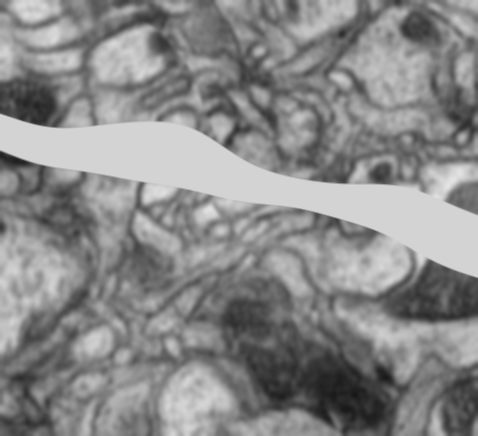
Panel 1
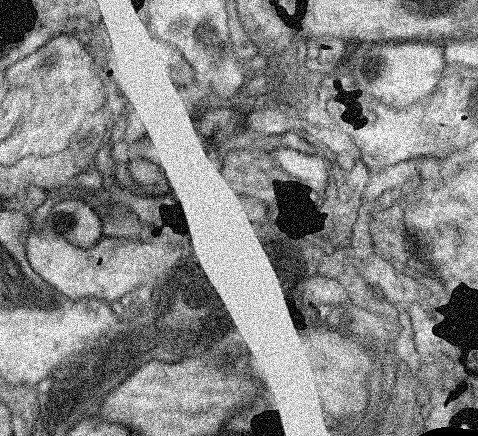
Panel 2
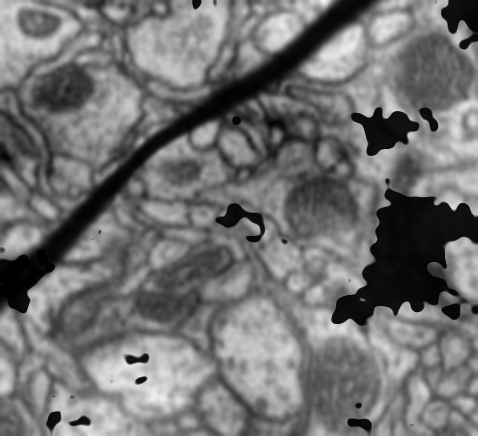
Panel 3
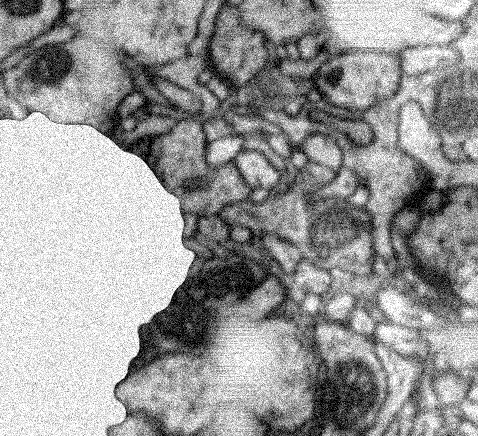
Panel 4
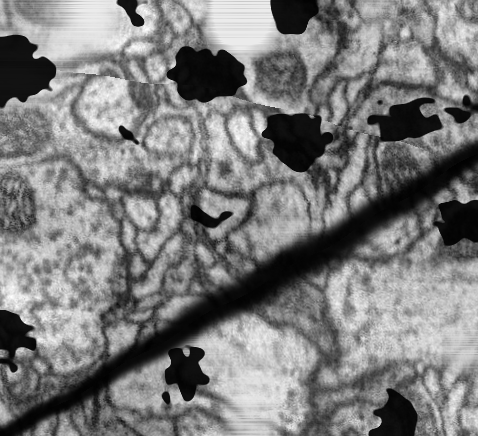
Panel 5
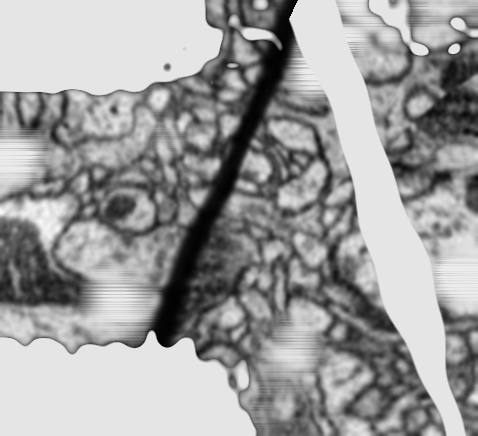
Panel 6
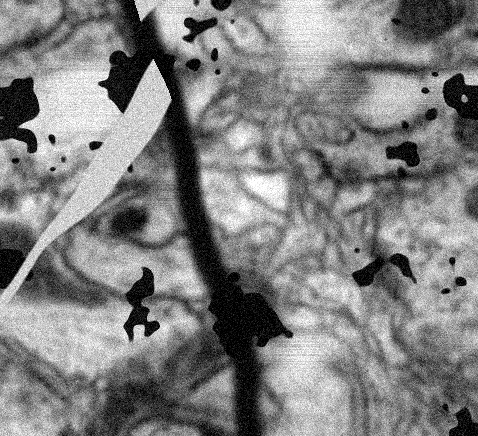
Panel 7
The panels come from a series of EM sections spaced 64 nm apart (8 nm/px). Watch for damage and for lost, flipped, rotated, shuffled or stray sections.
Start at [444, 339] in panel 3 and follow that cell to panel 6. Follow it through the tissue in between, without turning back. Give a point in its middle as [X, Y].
[454, 351]

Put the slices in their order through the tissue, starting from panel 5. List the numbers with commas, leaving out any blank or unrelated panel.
5, 7, 2, 6, 1, 4, 3

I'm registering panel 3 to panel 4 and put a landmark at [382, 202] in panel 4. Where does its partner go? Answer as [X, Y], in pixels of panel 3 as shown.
[363, 181]

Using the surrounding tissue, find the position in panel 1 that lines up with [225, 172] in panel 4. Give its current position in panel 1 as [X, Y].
[248, 139]

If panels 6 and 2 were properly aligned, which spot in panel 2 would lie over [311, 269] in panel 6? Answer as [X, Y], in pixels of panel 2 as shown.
[394, 244]

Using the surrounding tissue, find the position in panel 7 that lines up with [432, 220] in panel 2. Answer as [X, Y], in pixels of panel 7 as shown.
[405, 237]

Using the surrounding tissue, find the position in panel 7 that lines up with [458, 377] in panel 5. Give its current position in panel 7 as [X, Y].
[58, 390]

